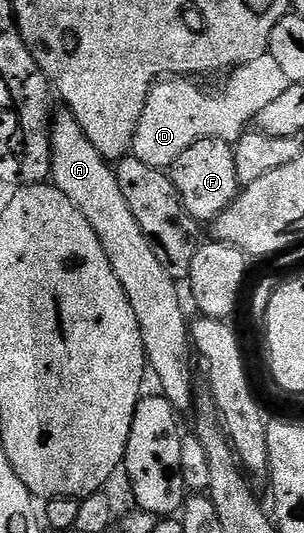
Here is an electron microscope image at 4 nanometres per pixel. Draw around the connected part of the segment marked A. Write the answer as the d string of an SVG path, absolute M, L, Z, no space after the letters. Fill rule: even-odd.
M58 109L51 118L49 143L51 144L52 185L56 186L63 196L75 204L75 208L91 224L95 236L99 236L99 244L103 244L103 252L107 252L107 260L119 280L119 284L127 292L127 300L131 300L131 308L135 308L135 320L139 320L139 328L145 345L145 357L148 369L157 377L160 393L175 407L178 412L192 407L195 402L193 390L193 370L189 365L195 359L191 349L191 322L185 319L185 310L181 307L181 294L177 291L178 283L167 272L163 272L163 264L155 257L147 236L143 236L143 228L139 228L127 199L119 188L116 169L95 152L95 144L87 140L83 128L79 128L79 120L71 111Z

